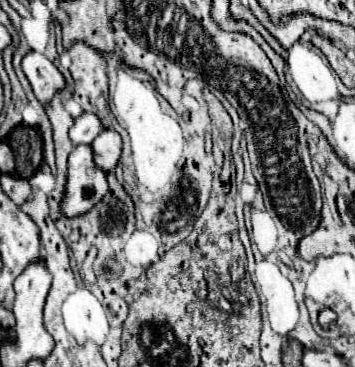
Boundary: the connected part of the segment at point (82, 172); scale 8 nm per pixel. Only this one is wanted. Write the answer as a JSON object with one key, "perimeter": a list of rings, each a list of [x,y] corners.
{"perimeter":[[[77,145],[69,155],[67,195],[63,201],[65,215],[89,211],[107,193],[107,171],[95,165],[91,145]]]}

